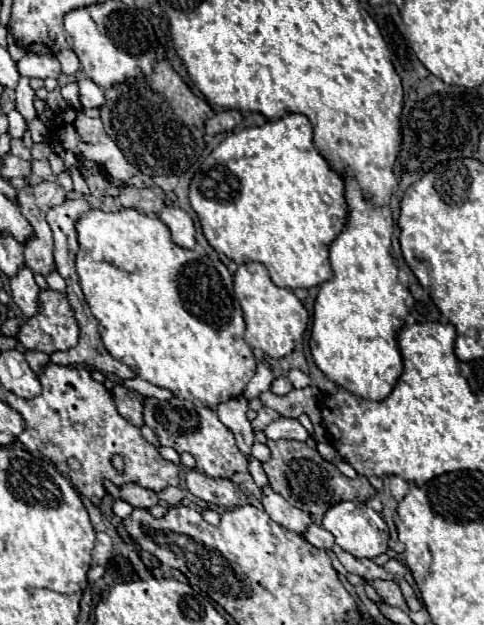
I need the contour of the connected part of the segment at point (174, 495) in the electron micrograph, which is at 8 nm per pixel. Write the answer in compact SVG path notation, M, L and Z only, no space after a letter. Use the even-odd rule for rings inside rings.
M167 487L167 489L163 489L163 491L159 493L159 497L161 497L165 503L169 503L169 505L179 505L185 495L183 495L183 491L181 491L179 487Z

